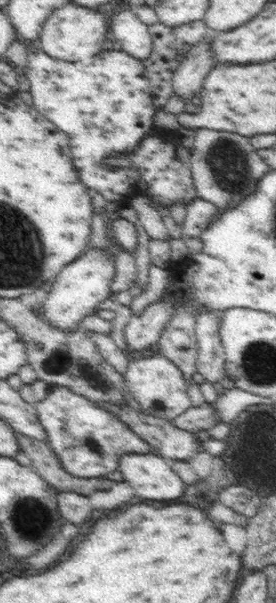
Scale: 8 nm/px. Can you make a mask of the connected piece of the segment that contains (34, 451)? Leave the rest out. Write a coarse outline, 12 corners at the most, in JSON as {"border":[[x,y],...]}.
{"border":[[19,435],[31,468],[56,492],[88,497],[108,478],[69,474],[47,442]]}

